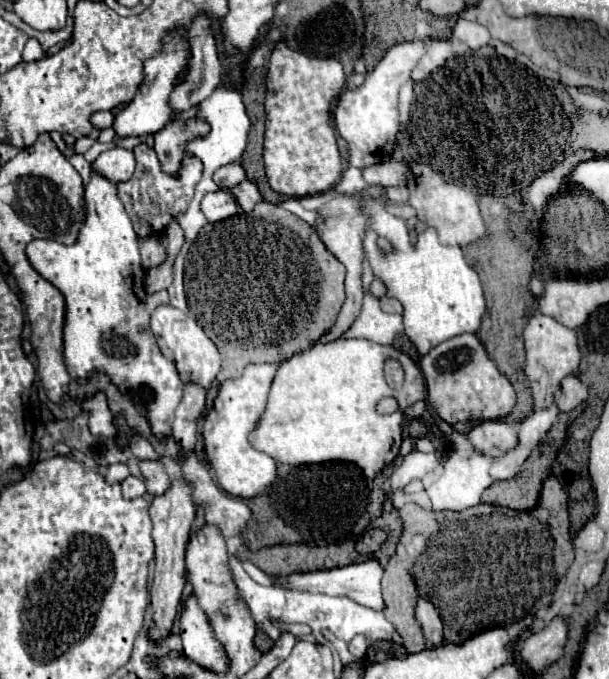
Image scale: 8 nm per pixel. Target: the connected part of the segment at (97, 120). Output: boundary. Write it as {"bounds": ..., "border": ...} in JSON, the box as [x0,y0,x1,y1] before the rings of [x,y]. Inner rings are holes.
{"bounds":[91,112,115,130],"border":[[[95,112],[95,116],[91,116],[93,126],[95,126],[95,128],[99,128],[99,130],[109,128],[109,126],[113,124],[113,120],[115,120],[113,112]]]}

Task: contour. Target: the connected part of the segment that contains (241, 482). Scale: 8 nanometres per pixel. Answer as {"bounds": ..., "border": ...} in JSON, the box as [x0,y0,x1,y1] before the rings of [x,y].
{"bounds":[201,364,277,498],"border":[[[249,364],[241,378],[225,380],[219,388],[213,408],[207,412],[203,420],[201,434],[205,440],[207,462],[211,470],[215,472],[219,486],[231,496],[253,498],[259,492],[263,492],[277,476],[275,460],[251,448],[247,440],[249,432],[255,428],[255,424],[259,422],[259,416],[263,414],[275,370],[277,370],[277,364]]]}

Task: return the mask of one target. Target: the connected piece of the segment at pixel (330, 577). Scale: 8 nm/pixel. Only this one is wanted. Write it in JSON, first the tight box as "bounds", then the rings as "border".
{"bounds":[279,560,385,610],"border":[[[367,560],[367,562],[361,562],[361,564],[349,564],[349,566],[343,566],[343,568],[333,568],[333,570],[291,574],[291,576],[285,576],[285,578],[279,578],[279,584],[283,588],[323,592],[323,594],[331,594],[331,596],[347,596],[361,606],[383,610],[385,604],[383,604],[383,598],[381,598],[381,576],[383,576],[381,564],[377,560]]]}

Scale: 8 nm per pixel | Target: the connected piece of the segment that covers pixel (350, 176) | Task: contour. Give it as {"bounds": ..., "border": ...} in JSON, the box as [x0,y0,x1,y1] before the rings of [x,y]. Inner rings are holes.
{"bounds":[335,166,369,190],"border":[[[349,166],[349,168],[343,172],[343,176],[341,176],[339,184],[335,186],[335,190],[361,190],[361,188],[367,188],[367,186],[369,186],[369,184],[361,178],[361,170]]]}

